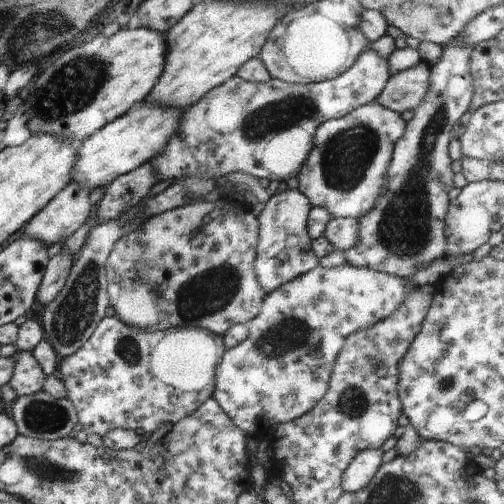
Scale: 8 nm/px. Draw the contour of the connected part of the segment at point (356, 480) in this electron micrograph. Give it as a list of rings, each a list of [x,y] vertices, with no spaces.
[[[366,449],[359,452],[344,470],[341,485],[347,493],[355,493],[362,490],[382,464],[380,449]]]

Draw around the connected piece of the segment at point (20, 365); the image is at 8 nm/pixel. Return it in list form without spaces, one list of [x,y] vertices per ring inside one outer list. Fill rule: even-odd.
[[[17,351],[12,358],[15,360],[15,368],[9,385],[17,396],[33,395],[42,391],[46,384],[47,374],[36,360],[34,353]]]

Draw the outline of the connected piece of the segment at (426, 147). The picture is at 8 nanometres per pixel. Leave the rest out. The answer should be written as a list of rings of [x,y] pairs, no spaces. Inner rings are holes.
[[[458,35],[449,40],[435,64],[431,65],[429,87],[423,101],[413,110],[414,117],[407,122],[404,134],[397,140],[387,168],[386,184],[381,188],[374,206],[358,220],[359,237],[352,248],[342,254],[355,267],[366,267],[389,275],[410,279],[433,260],[446,258],[447,242],[445,218],[449,209],[448,192],[454,188],[452,160],[449,155],[452,127],[468,110],[474,94],[469,60],[472,47]]]

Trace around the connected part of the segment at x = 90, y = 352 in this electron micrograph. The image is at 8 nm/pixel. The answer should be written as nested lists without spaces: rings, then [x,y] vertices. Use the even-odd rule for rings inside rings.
[[[104,317],[92,336],[74,354],[60,359],[57,375],[64,383],[67,398],[75,406],[79,428],[88,434],[105,437],[111,430],[142,428],[152,434],[160,424],[172,424],[192,414],[205,400],[213,396],[215,370],[226,350],[223,337],[203,328],[170,328],[164,332],[144,332],[121,321],[119,317]]]

